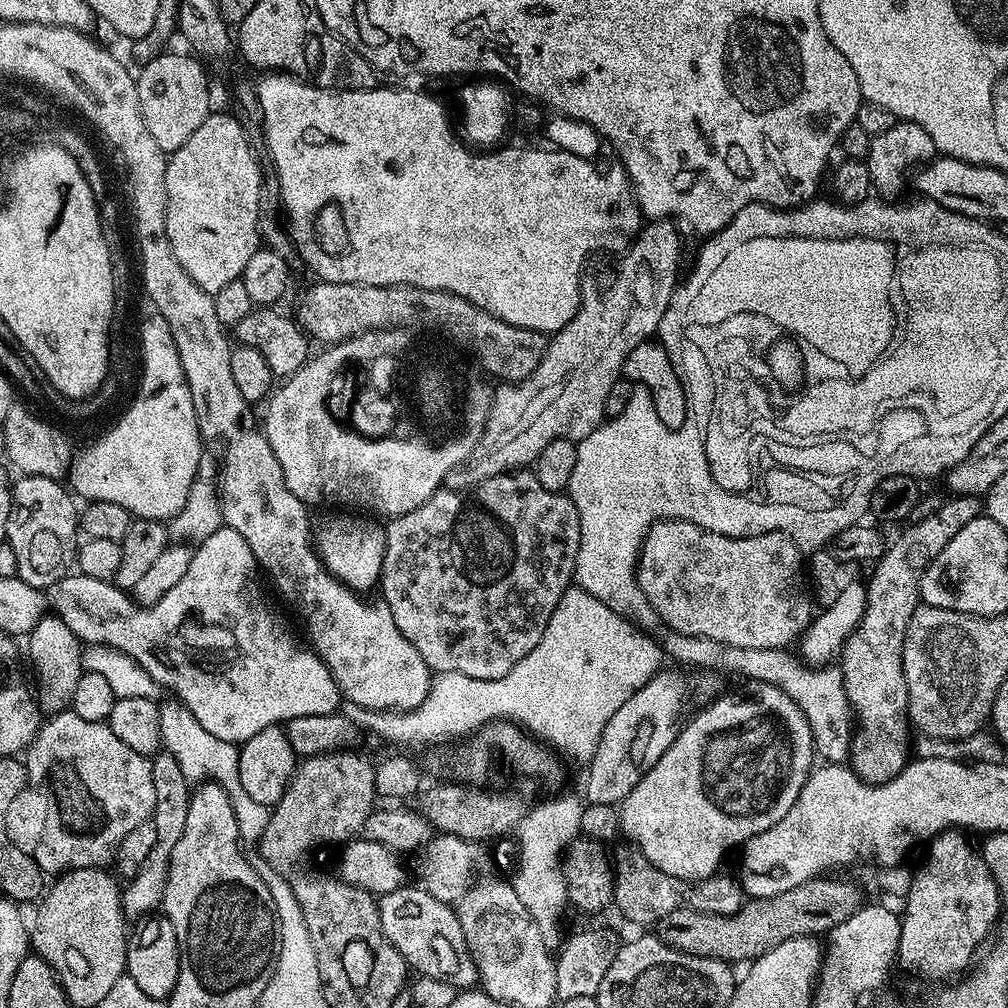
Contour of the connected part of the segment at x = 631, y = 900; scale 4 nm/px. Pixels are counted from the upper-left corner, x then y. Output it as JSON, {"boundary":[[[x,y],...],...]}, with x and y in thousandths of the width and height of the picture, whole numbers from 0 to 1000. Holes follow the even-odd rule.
{"boundary":[[[626,835],[612,836],[609,847],[609,868],[611,870],[610,904],[615,904],[627,917],[650,918],[665,903],[676,900],[683,889],[680,874],[671,873],[665,867],[653,863],[637,847],[637,843]],[[615,837],[615,838],[614,838]]]}

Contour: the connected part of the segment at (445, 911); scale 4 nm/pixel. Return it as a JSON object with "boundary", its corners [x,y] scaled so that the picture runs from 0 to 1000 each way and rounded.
{"boundary":[[[402,879],[391,883],[387,887],[376,890],[377,898],[377,922],[379,927],[399,946],[399,950],[405,955],[410,965],[427,970],[435,970],[438,974],[446,974],[453,982],[468,982],[473,979],[474,969],[470,950],[462,938],[462,931],[458,928],[458,919],[454,916],[452,902],[447,897],[435,895],[431,887],[427,887],[422,881],[416,879]]]}

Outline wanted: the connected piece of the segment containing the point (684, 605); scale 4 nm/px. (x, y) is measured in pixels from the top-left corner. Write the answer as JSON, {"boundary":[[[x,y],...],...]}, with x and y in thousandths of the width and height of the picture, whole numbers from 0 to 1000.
{"boundary":[[[655,516],[647,521],[642,534],[639,535],[639,541],[635,543],[635,554],[631,558],[631,580],[637,585],[637,589],[641,589],[645,601],[651,606],[654,618],[660,619],[658,621],[660,624],[675,627],[678,631],[708,633],[708,637],[720,637],[724,641],[781,644],[793,636],[808,614],[808,606],[806,607],[808,599],[800,582],[800,571],[797,566],[794,568],[794,552],[795,545],[791,544],[789,536],[785,536],[779,528],[753,528],[751,532],[717,532],[688,522],[680,516]]]}

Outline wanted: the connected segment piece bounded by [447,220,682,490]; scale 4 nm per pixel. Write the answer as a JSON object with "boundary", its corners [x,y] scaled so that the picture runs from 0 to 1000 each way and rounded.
{"boundary":[[[648,218],[640,221],[635,227],[634,234],[631,235],[629,241],[618,252],[612,253],[608,262],[603,262],[600,266],[591,266],[580,269],[579,277],[575,279],[575,307],[569,312],[569,315],[563,320],[557,329],[551,330],[545,336],[544,346],[540,349],[539,355],[534,359],[534,363],[527,371],[517,377],[515,381],[497,380],[495,384],[488,390],[488,402],[486,403],[486,411],[484,412],[484,422],[480,424],[480,430],[476,433],[476,438],[467,452],[460,457],[456,463],[444,471],[443,479],[452,486],[463,486],[478,476],[485,476],[488,472],[493,472],[505,466],[516,466],[521,462],[527,461],[533,454],[534,450],[538,450],[538,445],[546,442],[546,438],[551,437],[580,437],[585,430],[598,421],[601,414],[599,412],[599,404],[601,403],[601,395],[605,392],[605,383],[609,383],[611,377],[616,376],[619,368],[619,360],[621,359],[621,351],[625,351],[625,347],[629,347],[629,343],[633,343],[638,337],[648,336],[652,332],[652,325],[657,319],[657,313],[661,311],[663,301],[666,300],[667,291],[673,285],[673,279],[676,277],[675,270],[675,230],[667,218]]]}

